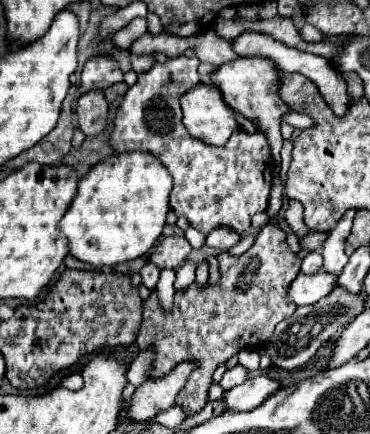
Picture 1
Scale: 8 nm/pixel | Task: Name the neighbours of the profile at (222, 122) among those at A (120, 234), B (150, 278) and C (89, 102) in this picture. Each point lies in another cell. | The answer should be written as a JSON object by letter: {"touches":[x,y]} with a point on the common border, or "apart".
{"A":"apart","B":"apart","C":"apart"}

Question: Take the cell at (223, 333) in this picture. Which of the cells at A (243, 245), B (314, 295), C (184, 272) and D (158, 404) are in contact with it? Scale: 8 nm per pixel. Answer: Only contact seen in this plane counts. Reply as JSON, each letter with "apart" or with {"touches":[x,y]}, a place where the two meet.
{"A":{"touches":[244,251]},"B":{"touches":[286,291]},"C":{"touches":[185,288]},"D":{"touches":[187,378]}}

